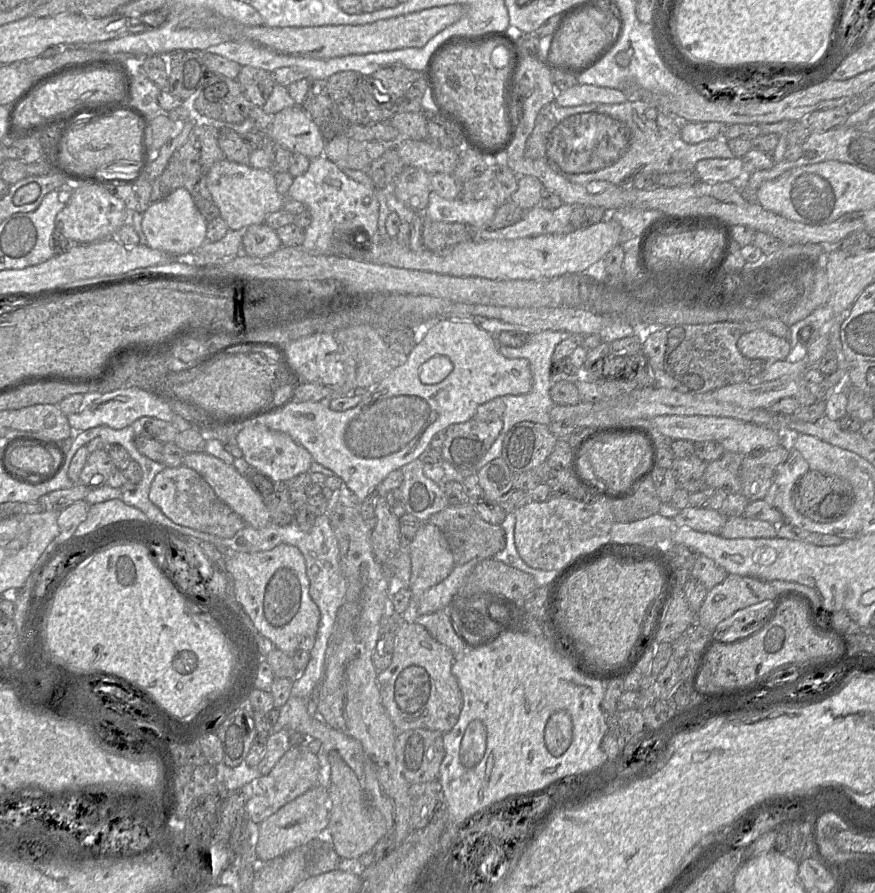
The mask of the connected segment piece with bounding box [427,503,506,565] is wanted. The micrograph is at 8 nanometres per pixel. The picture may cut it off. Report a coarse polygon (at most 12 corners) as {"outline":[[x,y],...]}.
{"outline":[[469,503],[427,522],[444,534],[455,565],[492,558],[506,544],[501,525]]}

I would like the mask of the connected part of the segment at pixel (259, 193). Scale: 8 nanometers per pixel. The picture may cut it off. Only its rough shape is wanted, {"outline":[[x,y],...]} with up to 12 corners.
{"outline":[[226,160],[206,175],[229,230],[283,209],[275,174]]}

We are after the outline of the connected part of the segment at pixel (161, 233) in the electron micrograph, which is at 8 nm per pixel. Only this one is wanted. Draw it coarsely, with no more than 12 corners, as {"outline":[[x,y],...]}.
{"outline":[[184,188],[151,203],[146,245],[185,257],[206,242],[207,224]]}

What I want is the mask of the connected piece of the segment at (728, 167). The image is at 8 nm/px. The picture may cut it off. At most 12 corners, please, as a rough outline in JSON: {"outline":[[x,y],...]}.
{"outline":[[742,158],[704,159],[694,167],[700,181],[731,182],[743,172]]}

